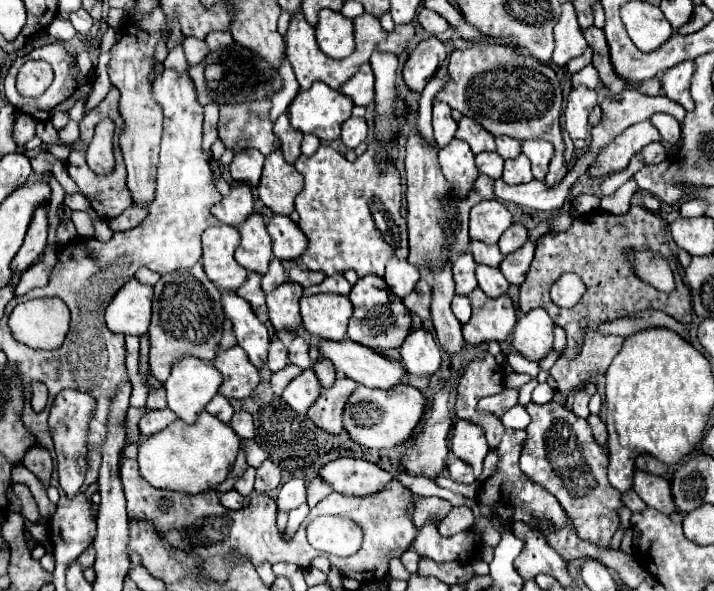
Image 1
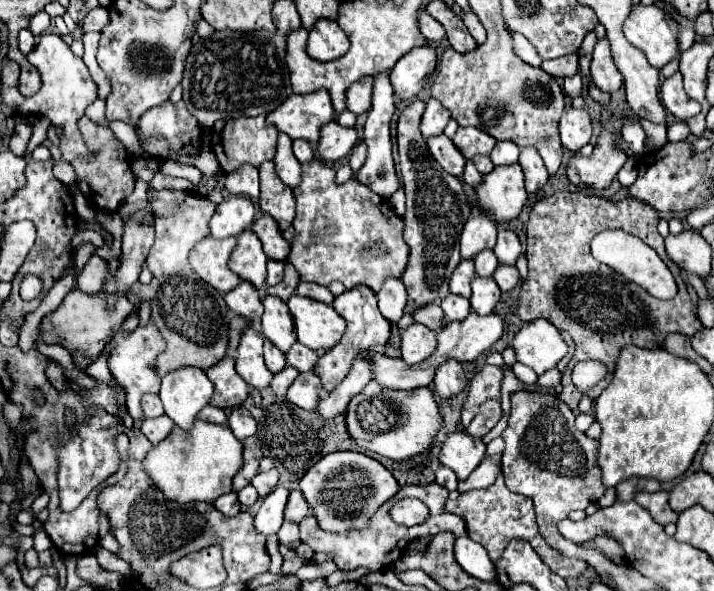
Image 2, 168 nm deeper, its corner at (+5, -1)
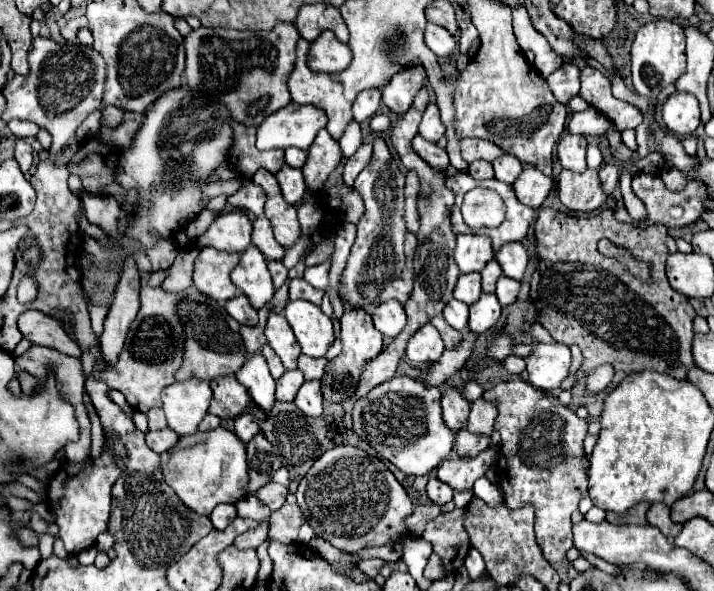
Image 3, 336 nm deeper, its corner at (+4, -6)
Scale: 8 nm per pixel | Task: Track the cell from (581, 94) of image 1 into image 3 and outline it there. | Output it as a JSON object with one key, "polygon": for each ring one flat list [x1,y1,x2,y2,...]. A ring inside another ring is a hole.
{"polygon":[[566,132,558,144,558,160,562,168,584,172,586,168,586,138]]}

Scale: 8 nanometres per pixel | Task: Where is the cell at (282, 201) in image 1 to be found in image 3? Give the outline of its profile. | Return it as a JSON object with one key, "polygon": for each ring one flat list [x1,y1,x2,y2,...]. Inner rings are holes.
{"polygon":[[258,170,252,178,266,192,268,200,264,206,264,216,272,222,274,238,284,246,292,246,300,238,300,222,296,218,296,208,284,202,276,178,268,170]]}

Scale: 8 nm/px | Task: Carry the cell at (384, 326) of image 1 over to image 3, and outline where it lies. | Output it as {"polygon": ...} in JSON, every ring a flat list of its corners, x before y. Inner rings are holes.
{"polygon":[[350,308,340,318,340,340,342,340,342,354,326,364,326,372,322,376,322,394,324,400,328,402,342,402,354,394,358,376,362,372,362,362,380,354,384,336,374,328,372,318,364,308]]}

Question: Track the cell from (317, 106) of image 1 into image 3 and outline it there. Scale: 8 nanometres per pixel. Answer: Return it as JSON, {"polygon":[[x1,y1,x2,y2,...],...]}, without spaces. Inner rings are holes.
{"polygon":[[290,102,288,106,280,108,278,112,270,114,258,126,258,142,260,150,270,148,302,148,308,150,318,134,318,130,326,128,326,114,322,108,312,104,296,104]]}

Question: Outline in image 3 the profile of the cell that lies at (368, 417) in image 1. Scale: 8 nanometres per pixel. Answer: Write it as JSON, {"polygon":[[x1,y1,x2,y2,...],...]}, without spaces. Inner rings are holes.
{"polygon":[[394,376,392,380,382,382,376,388,372,388,364,398,356,400,354,410,352,410,354,432,360,436,360,440,370,444,380,456,390,460,404,474,424,476,432,468,440,466,440,462,448,458,454,448,454,432,444,424,440,396,442,396,440,388,424,386,422,382,416,382,414,378,408,378,408,376]]}

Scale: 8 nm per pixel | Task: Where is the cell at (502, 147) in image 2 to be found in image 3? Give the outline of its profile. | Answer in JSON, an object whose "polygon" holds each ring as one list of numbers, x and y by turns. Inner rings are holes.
{"polygon":[[502,154,500,158,496,158,492,162,496,178,506,182,506,184,514,184,514,180,518,178,520,170,522,170,522,162,518,162,518,158,514,158,512,154]]}

